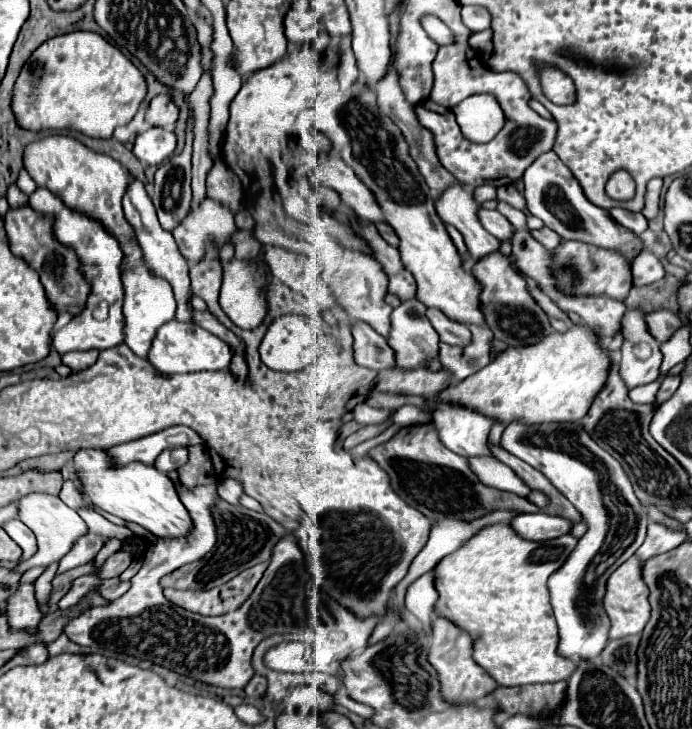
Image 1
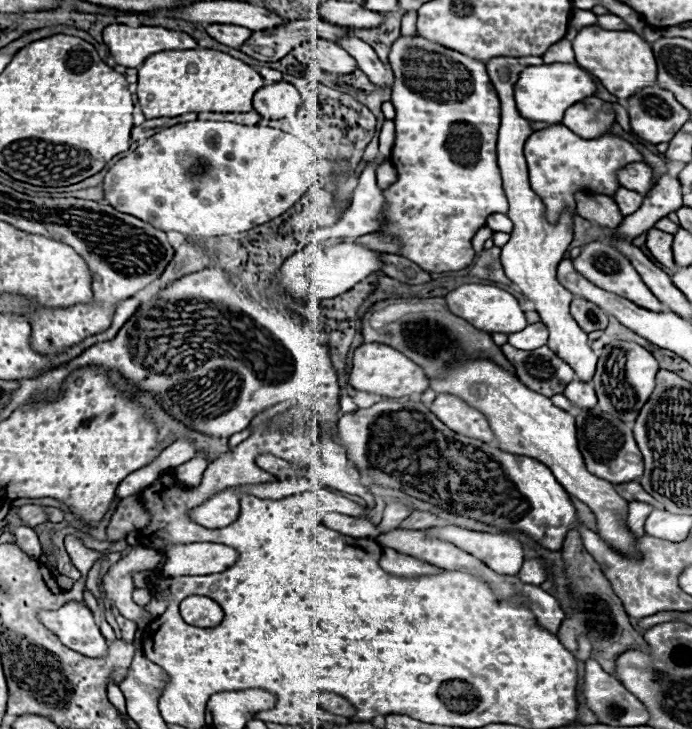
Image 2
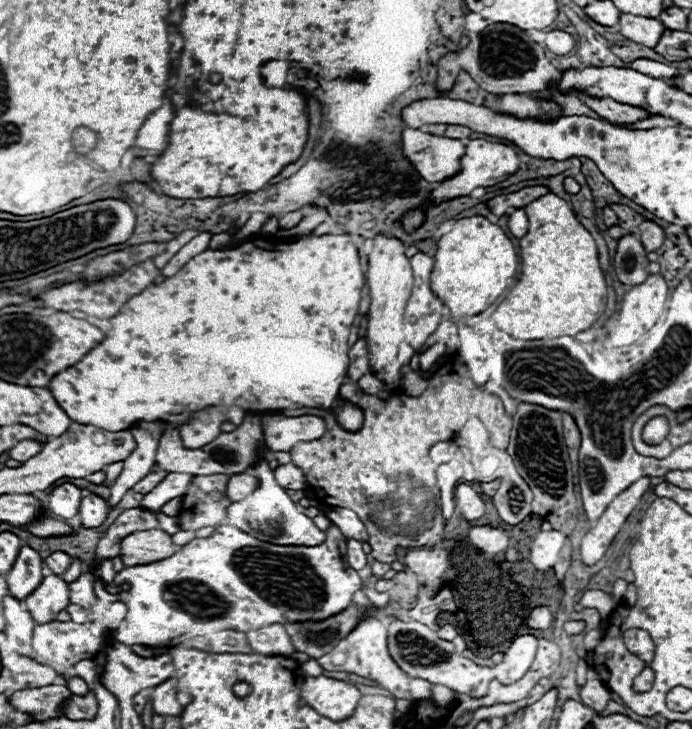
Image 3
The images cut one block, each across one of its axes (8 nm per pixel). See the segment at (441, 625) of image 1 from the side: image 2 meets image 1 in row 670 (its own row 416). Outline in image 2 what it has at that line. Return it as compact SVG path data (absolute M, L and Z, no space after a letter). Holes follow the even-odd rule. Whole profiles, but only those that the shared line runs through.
M438 394L430 410L446 424L450 430L456 430L470 438L480 438L484 442L494 440L494 432L482 412L468 406L462 398L452 394Z

